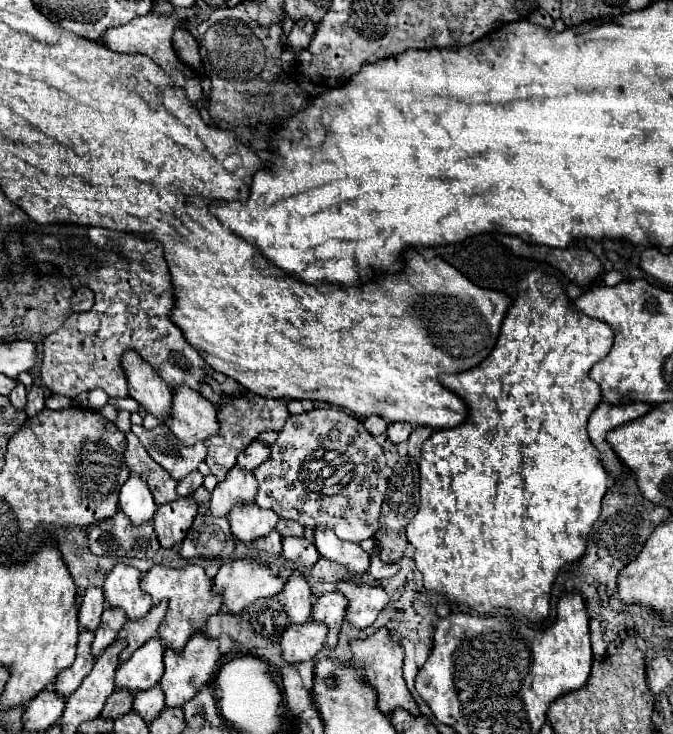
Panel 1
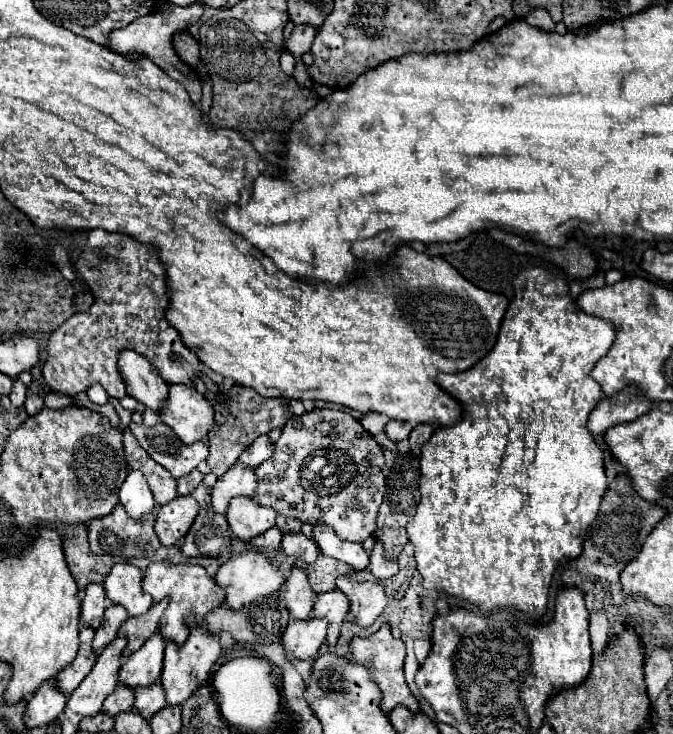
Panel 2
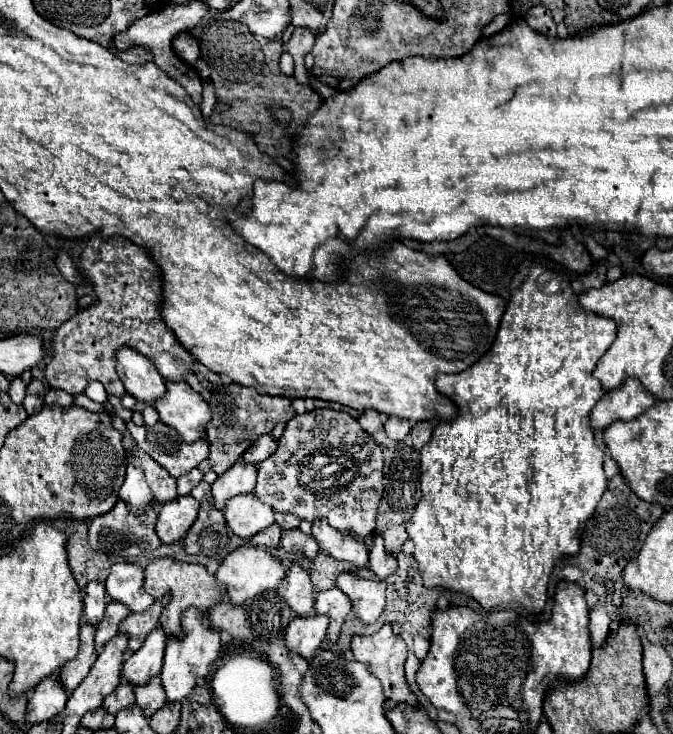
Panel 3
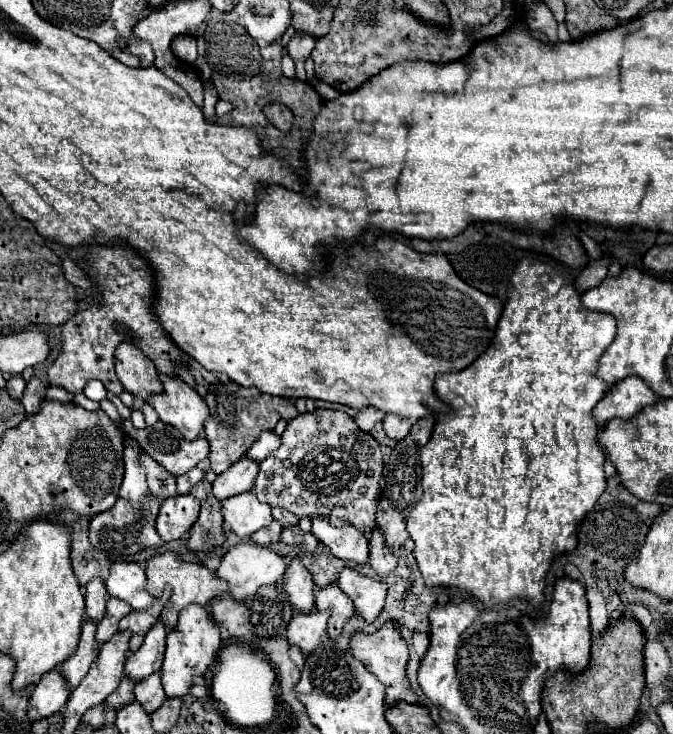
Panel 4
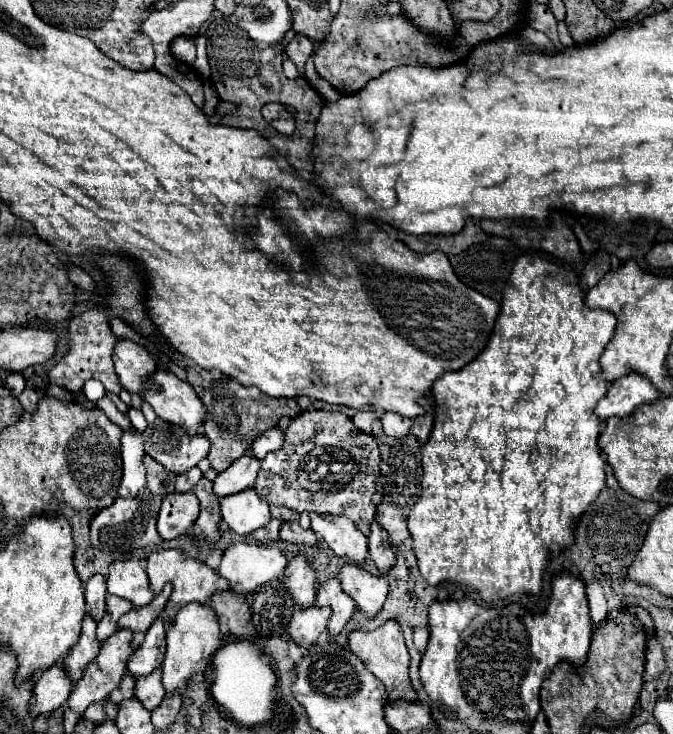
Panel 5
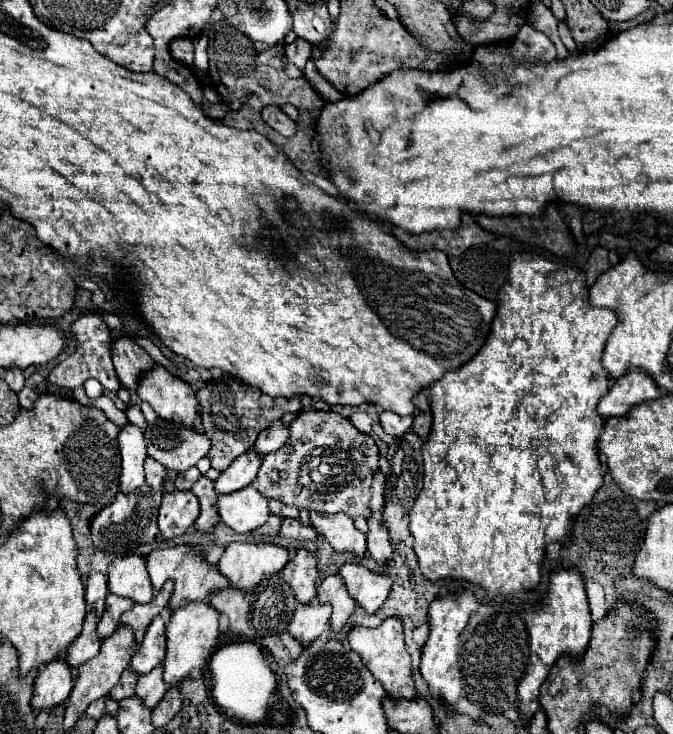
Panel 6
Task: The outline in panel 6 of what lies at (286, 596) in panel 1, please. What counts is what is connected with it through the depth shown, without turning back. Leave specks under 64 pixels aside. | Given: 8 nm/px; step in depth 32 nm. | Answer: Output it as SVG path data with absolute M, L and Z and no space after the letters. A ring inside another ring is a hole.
M300 548L296 556L284 566L282 574L298 602L310 604L316 598L316 582L318 582L316 558L310 556L308 550Z

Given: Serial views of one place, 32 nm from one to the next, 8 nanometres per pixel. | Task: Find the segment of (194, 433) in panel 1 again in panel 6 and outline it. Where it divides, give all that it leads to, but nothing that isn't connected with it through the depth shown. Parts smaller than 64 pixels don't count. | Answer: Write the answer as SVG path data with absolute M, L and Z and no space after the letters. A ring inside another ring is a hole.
M156 364L154 372L142 378L142 384L136 392L140 400L148 402L156 414L170 422L180 422L182 426L190 426L196 430L200 414L198 398L190 384L170 374L164 366Z

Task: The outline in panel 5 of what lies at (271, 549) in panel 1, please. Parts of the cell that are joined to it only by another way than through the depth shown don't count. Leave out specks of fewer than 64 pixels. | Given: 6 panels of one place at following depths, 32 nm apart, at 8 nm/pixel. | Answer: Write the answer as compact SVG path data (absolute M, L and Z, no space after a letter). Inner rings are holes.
M272 518L266 526L258 528L256 532L252 532L252 540L258 542L258 544L274 544L278 540L280 526L282 526L282 522L276 520L276 518Z

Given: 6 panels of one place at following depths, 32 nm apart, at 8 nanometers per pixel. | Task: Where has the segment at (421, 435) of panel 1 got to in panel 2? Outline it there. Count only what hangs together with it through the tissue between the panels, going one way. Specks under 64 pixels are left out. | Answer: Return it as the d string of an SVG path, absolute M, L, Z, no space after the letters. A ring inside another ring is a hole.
M418 424L418 426L410 432L408 442L410 442L410 452L412 452L414 456L420 456L420 448L422 448L422 444L432 436L432 432L434 432L434 426L430 426L430 424Z

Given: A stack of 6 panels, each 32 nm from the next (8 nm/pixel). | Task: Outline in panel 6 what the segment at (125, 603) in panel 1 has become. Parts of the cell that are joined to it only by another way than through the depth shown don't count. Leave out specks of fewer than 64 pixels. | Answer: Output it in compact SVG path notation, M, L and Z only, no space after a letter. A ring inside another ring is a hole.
M140 556L114 560L108 568L108 590L136 604L148 604L154 598L154 590L146 572L146 560Z

